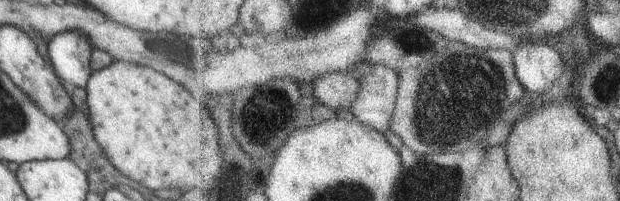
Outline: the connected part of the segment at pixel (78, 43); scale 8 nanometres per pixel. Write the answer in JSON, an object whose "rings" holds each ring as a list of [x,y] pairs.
{"rings":[[[78,30],[56,35],[47,46],[48,62],[64,86],[85,89],[92,74],[90,55],[93,46]]]}

